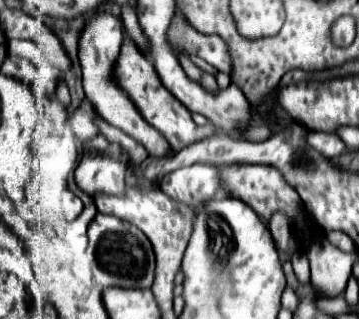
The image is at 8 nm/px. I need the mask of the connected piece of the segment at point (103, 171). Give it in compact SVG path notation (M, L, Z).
M85 153L79 167L75 169L75 183L89 197L95 197L97 193L109 193L119 197L121 193L125 193L125 171L127 163Z

